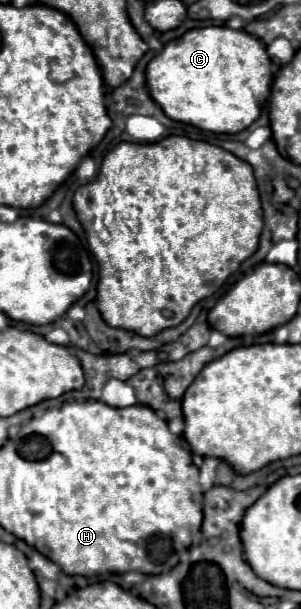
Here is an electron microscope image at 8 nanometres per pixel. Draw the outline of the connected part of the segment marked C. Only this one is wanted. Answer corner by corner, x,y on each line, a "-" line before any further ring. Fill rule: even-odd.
226,25
190,29
177,39
174,43
168,43
162,53
158,53
146,67
146,85
152,99
164,109
170,119
190,123
204,131
238,133
250,127
260,117
272,83
270,57
262,41
248,35
246,31
236,31

